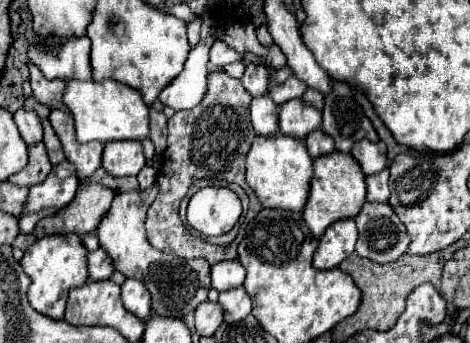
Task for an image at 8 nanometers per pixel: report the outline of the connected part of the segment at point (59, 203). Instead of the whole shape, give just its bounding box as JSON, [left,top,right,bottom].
[20,161,80,217]

